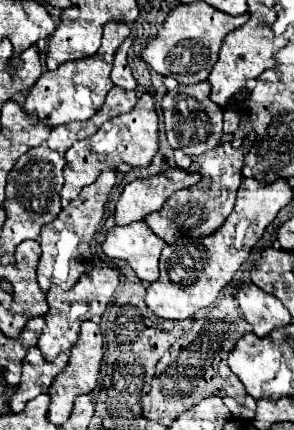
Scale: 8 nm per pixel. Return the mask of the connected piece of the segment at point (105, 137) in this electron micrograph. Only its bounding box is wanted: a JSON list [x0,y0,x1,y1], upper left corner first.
[61,93,159,205]

